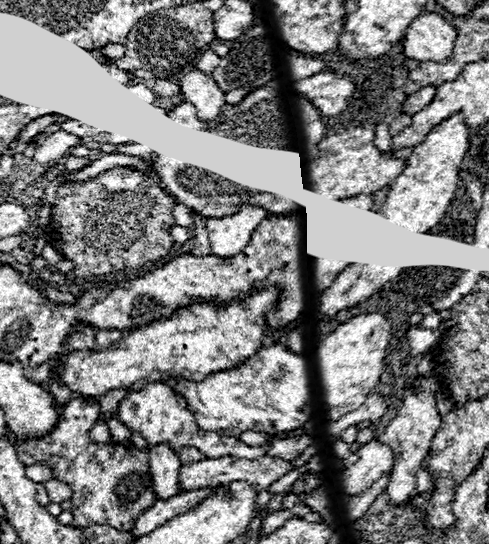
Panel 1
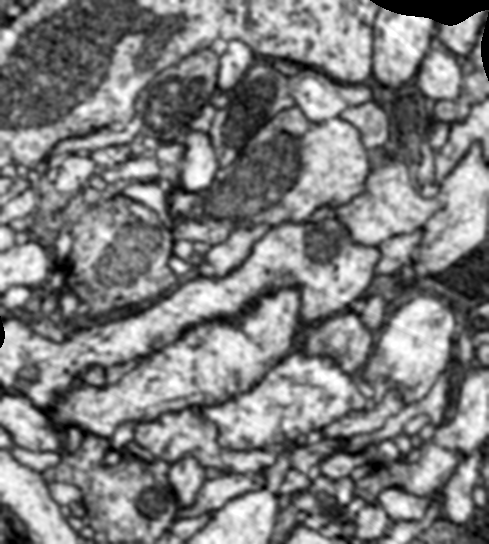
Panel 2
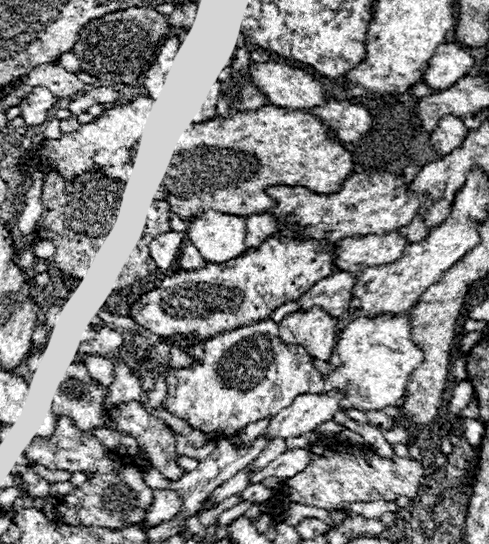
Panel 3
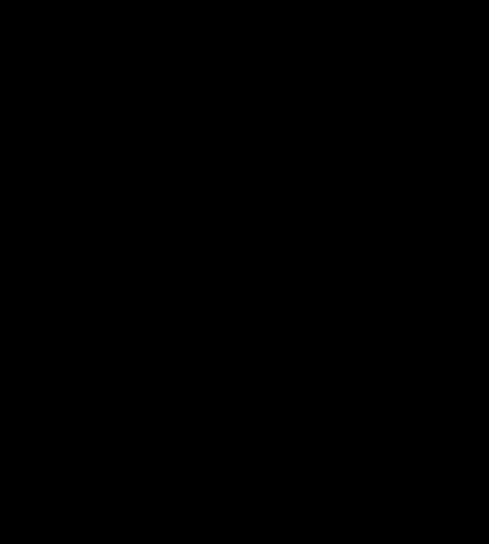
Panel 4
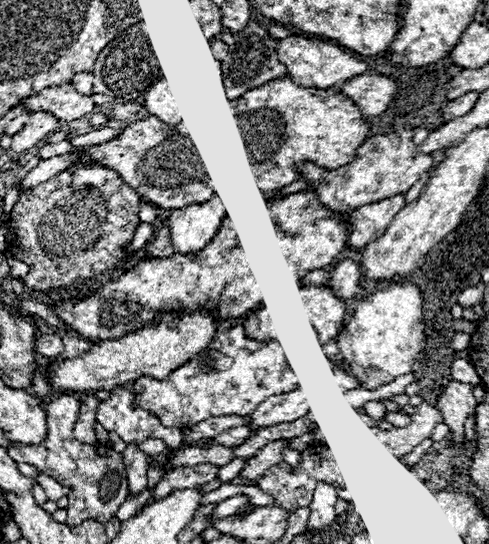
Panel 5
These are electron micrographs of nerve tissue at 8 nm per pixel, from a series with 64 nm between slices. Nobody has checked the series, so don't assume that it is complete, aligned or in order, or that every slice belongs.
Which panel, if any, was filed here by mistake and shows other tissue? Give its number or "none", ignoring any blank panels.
none

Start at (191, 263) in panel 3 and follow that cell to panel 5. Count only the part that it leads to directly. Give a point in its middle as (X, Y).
(161, 247)

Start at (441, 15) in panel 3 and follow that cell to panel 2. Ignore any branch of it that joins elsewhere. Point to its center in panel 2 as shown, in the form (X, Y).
(402, 31)

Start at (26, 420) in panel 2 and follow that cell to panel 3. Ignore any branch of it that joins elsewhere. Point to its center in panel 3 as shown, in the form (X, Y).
(9, 394)

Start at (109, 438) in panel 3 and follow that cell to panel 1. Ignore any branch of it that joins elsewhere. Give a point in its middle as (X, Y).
(100, 433)

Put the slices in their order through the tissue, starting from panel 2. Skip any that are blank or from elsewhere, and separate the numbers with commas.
2, 1, 5, 3

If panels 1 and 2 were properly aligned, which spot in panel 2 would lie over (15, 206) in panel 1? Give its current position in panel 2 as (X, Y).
(34, 244)

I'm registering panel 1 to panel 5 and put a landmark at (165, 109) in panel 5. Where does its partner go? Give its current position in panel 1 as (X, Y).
(204, 93)

